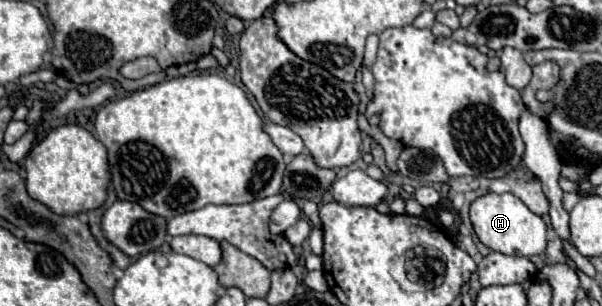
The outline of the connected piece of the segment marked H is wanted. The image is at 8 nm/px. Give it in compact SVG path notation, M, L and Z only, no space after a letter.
M485 194L471 204L471 222L479 240L501 254L517 256L537 256L547 248L547 226L541 216L531 212L515 194Z

